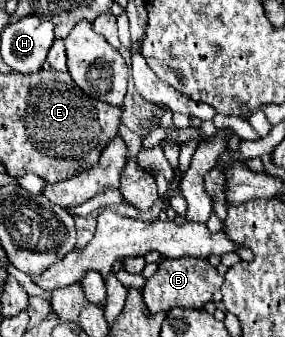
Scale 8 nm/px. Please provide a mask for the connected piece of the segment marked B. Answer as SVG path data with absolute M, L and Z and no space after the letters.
M159 257L157 265L159 269L153 273L151 279L147 279L143 287L143 299L149 313L169 311L171 307L203 307L223 285L223 279L217 269L209 265L209 261L205 261L203 257Z

